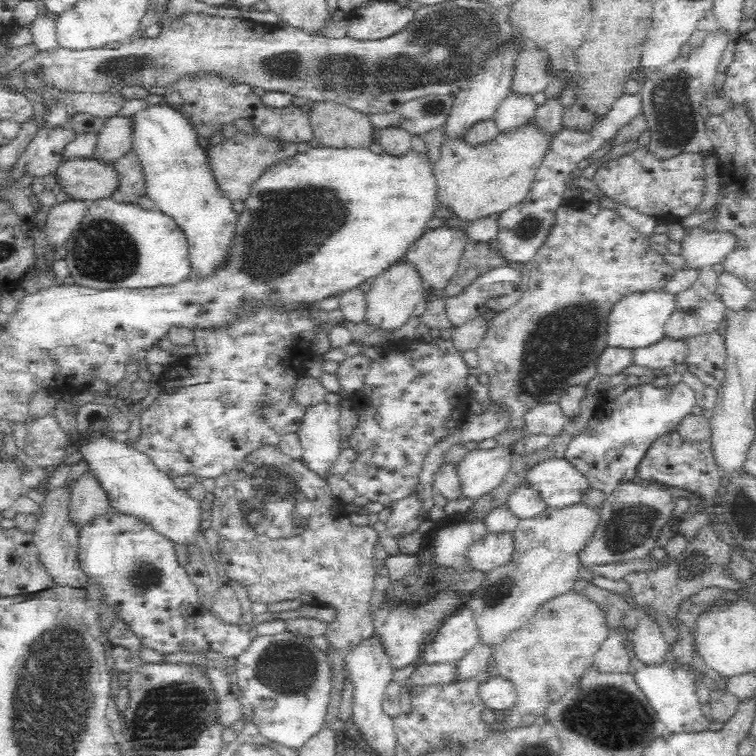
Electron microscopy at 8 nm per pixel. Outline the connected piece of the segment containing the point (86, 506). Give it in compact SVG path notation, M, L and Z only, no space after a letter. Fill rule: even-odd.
M87 473L73 481L68 490L67 520L76 529L96 513L111 510L106 493Z

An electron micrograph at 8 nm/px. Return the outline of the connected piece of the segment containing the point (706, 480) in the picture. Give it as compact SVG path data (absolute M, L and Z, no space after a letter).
M672 430L660 436L648 450L638 476L646 483L660 483L666 486L686 489L709 503L719 491L724 473L716 464L711 449L711 441L701 443L688 442L678 431Z

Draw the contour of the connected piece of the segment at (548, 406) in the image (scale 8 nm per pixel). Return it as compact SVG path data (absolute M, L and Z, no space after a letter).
M559 401L538 403L526 413L525 432L528 435L547 434L553 437L564 426L567 416L562 412Z

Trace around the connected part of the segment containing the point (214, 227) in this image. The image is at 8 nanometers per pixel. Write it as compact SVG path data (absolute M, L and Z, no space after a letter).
M164 101L148 103L129 116L129 135L130 149L143 168L148 198L154 201L156 210L174 220L187 237L193 265L190 276L210 274L224 258L238 213L218 191L209 167L207 145L180 109Z

